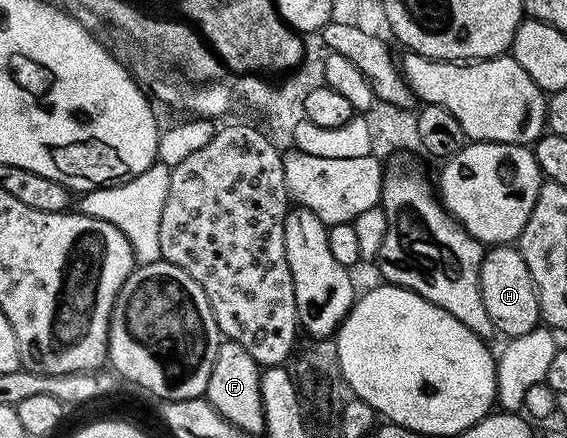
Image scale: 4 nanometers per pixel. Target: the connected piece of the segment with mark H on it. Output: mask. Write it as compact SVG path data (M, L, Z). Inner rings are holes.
M492 246L485 251L484 260L480 263L480 289L482 302L486 302L486 310L497 333L505 332L505 337L511 338L528 334L541 323L534 278L530 278L530 269L519 247Z

